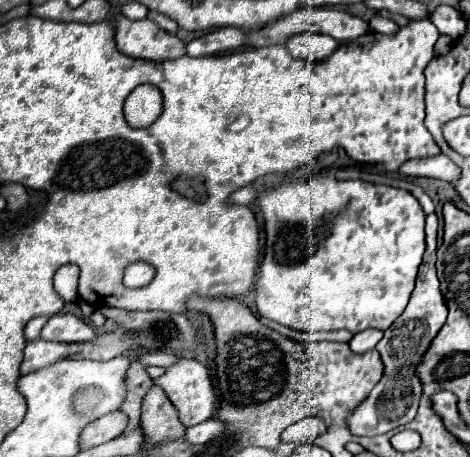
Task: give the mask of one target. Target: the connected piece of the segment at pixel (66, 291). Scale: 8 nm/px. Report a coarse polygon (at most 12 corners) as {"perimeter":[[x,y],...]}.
{"perimeter":[[68,264],[56,272],[54,288],[66,302],[74,302],[78,266]]}

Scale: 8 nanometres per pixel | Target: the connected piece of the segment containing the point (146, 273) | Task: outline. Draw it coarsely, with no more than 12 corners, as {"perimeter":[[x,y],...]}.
{"perimeter":[[132,262],[124,286],[142,288],[154,278],[154,266]]}

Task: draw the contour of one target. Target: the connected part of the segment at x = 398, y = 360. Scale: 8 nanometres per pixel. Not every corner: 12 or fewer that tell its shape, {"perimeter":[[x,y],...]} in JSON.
{"perimeter":[[438,218],[406,310],[384,332],[384,376],[350,414],[376,436],[416,414],[414,366],[446,320],[436,276]]}

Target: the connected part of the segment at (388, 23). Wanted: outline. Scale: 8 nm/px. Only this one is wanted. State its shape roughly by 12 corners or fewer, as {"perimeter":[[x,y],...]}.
{"perimeter":[[380,16],[370,20],[370,30],[380,34],[396,34],[400,26]]}

